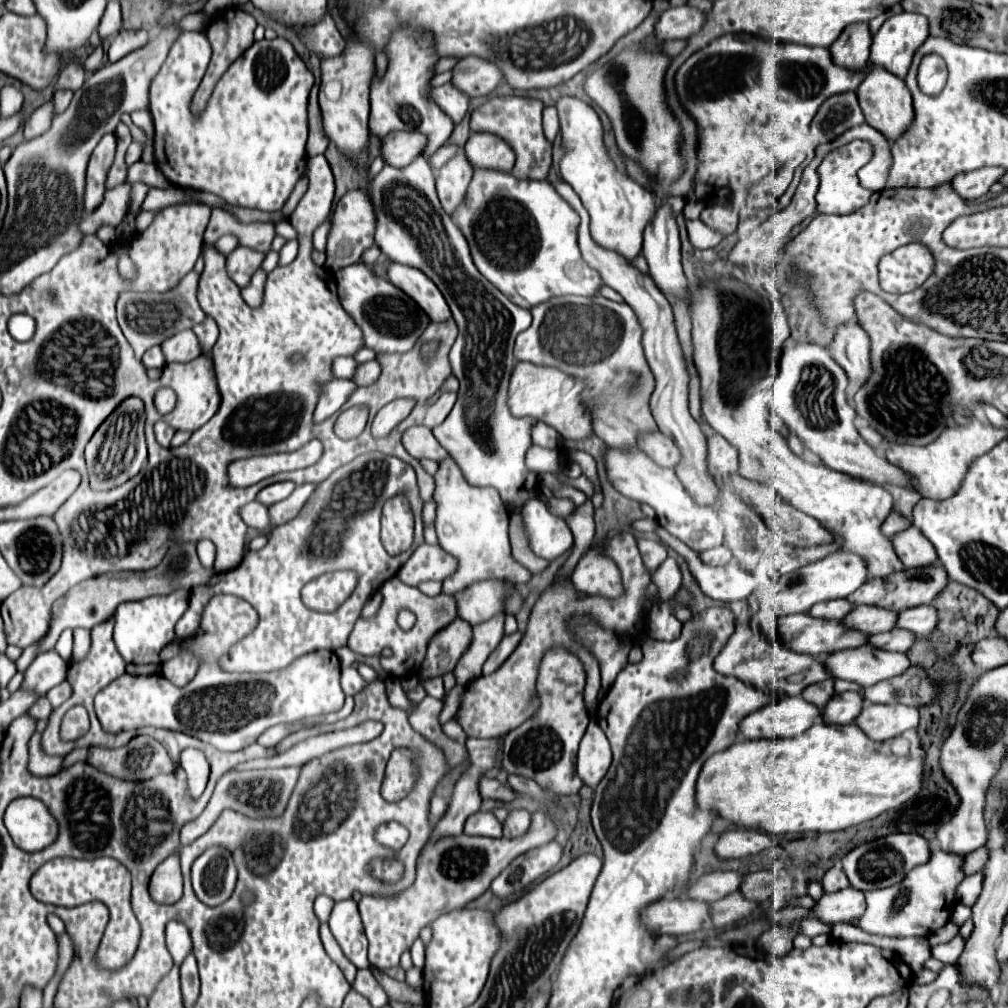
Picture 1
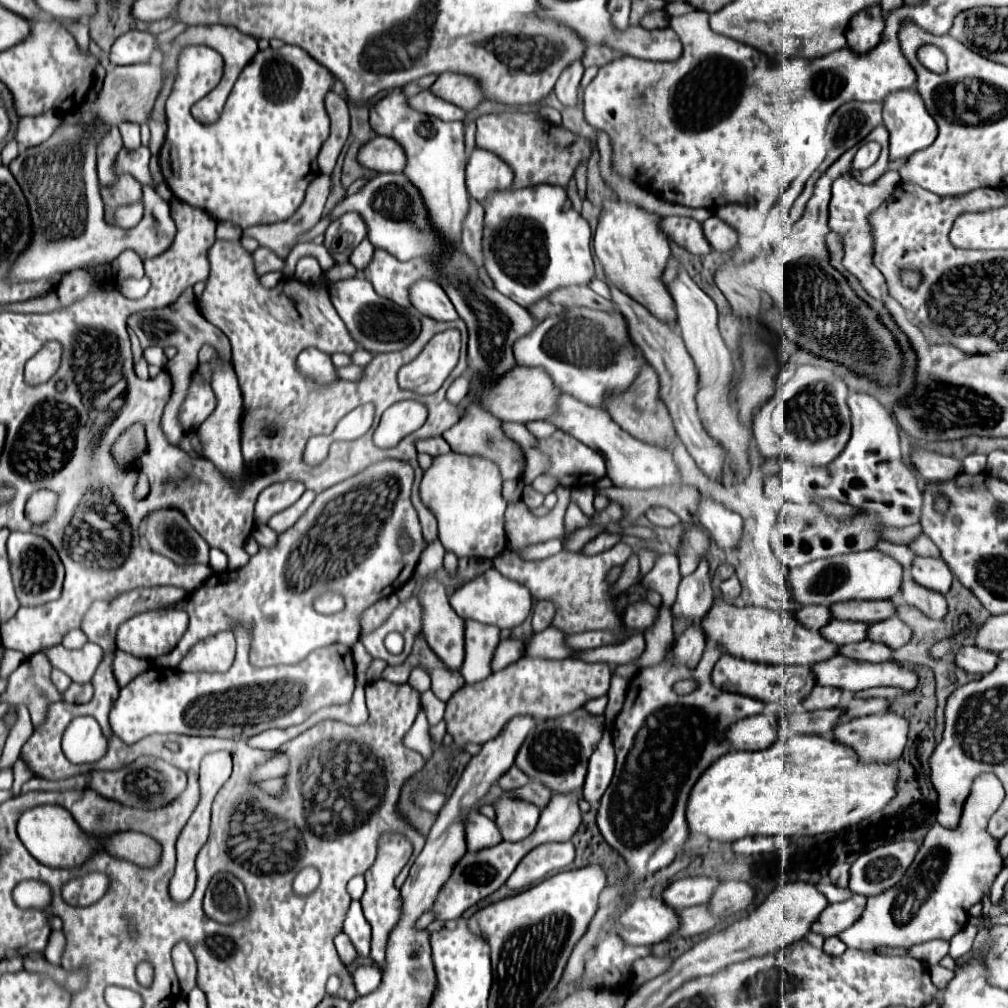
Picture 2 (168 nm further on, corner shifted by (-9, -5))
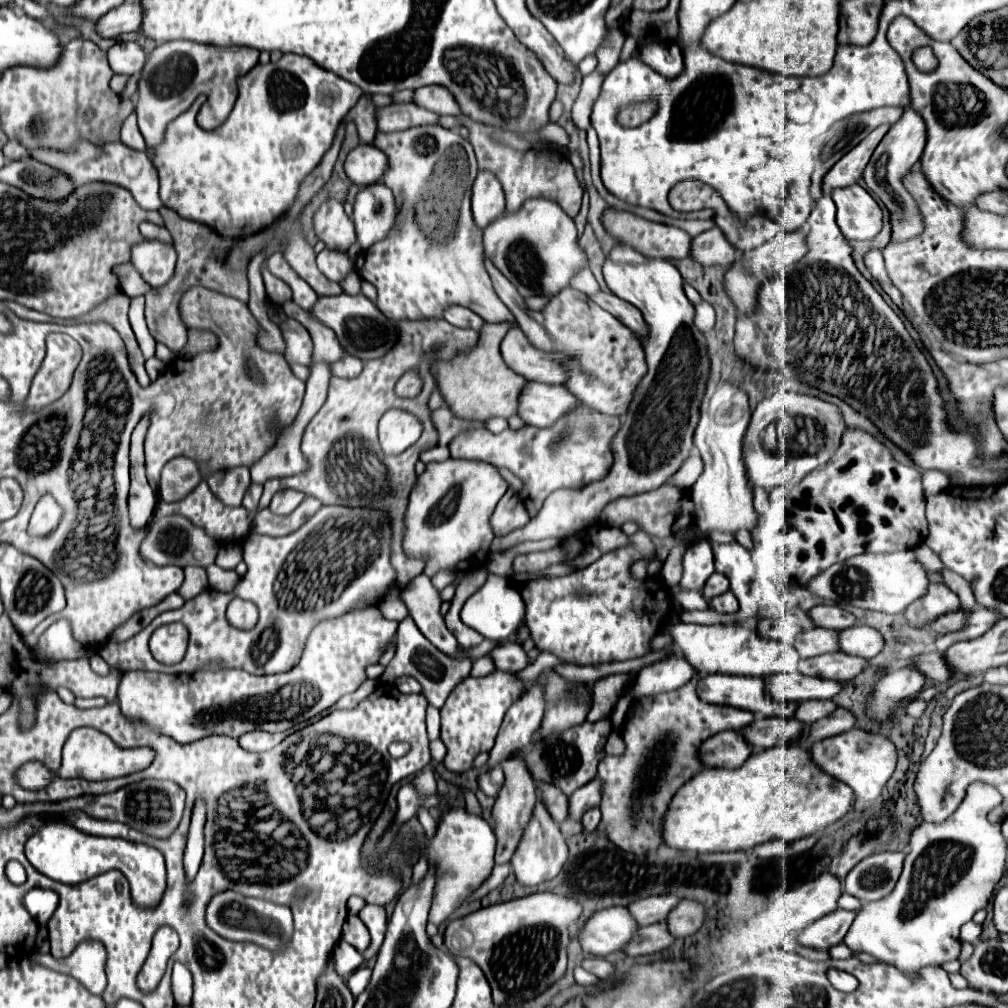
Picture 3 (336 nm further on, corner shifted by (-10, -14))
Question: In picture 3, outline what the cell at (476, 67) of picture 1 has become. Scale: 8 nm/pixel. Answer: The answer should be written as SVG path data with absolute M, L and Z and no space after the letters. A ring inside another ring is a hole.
M422 86L422 88L418 88L414 92L412 102L420 104L422 108L428 108L430 112L436 112L436 114L450 114L450 116L460 114L460 108L458 108L454 96L442 86Z

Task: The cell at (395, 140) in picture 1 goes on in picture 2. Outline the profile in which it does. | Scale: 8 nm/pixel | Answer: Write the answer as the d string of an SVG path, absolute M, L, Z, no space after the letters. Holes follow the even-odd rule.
M375 137L361 147L359 163L377 173L403 173L407 165L407 155L395 139Z

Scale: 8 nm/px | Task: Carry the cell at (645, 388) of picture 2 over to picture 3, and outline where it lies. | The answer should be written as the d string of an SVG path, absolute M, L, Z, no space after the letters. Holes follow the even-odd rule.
M486 260L486 270L492 278L496 294L510 308L510 312L516 318L516 324L528 336L530 344L536 344L536 348L562 352L568 356L566 362L568 380L564 382L564 386L586 408L610 416L622 416L626 412L634 388L638 386L640 378L646 374L644 350L638 336L628 326L624 326L618 318L598 308L598 304L594 304L586 294L570 286L564 288L564 292L558 292L558 296L552 296L550 302L540 312L528 310L520 292L516 292L516 288L488 260Z

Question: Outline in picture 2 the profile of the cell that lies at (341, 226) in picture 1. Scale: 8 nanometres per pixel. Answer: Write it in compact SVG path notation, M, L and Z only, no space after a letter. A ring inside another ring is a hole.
M345 213L325 231L325 247L337 263L349 263L353 249L367 237L367 225L361 215Z

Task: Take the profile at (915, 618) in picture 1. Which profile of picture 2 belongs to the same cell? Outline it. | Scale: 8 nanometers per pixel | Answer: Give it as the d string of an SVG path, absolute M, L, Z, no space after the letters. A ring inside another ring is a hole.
M889 617L881 623L869 625L869 639L881 641L893 649L899 649L907 641L911 641L911 627L907 627L907 623L899 621L897 617Z

